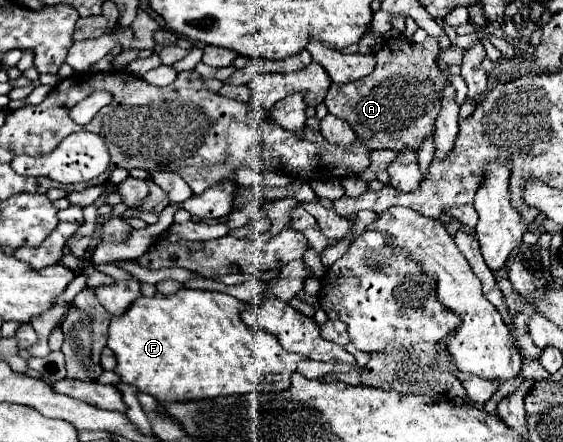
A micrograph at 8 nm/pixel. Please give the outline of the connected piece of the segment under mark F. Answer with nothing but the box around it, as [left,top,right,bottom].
[107,289,305,403]

